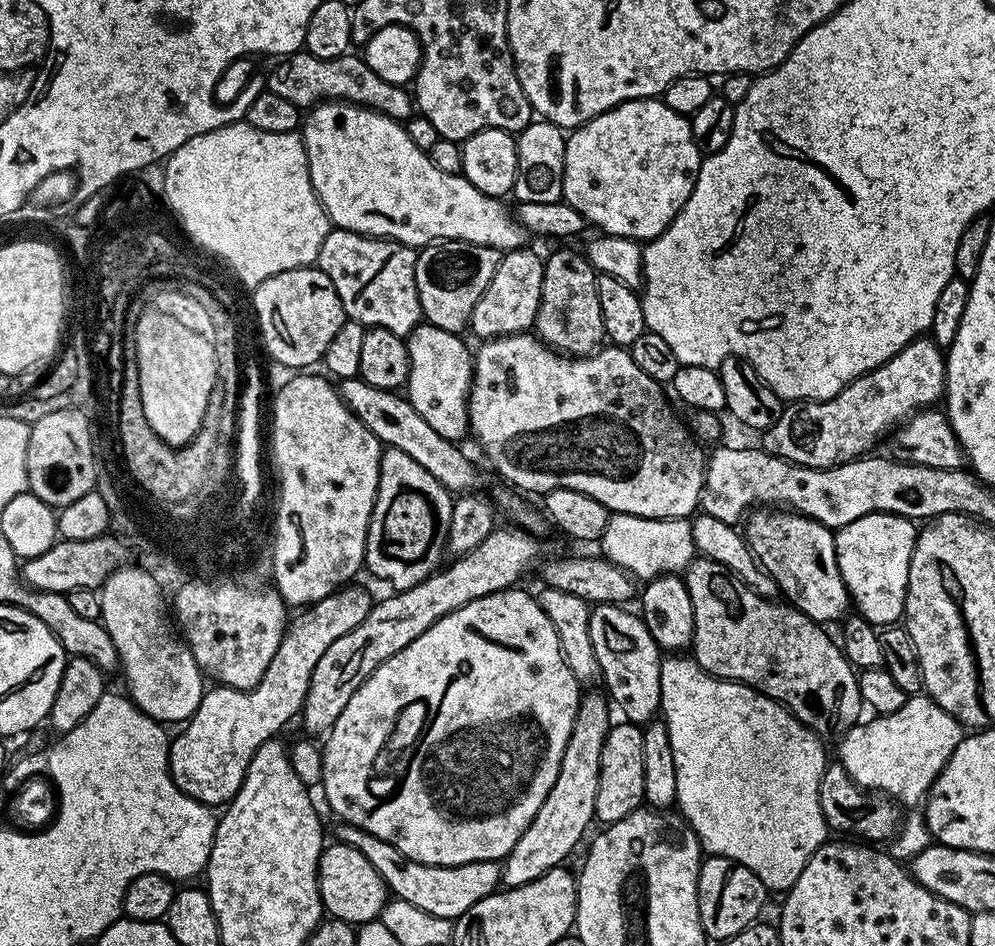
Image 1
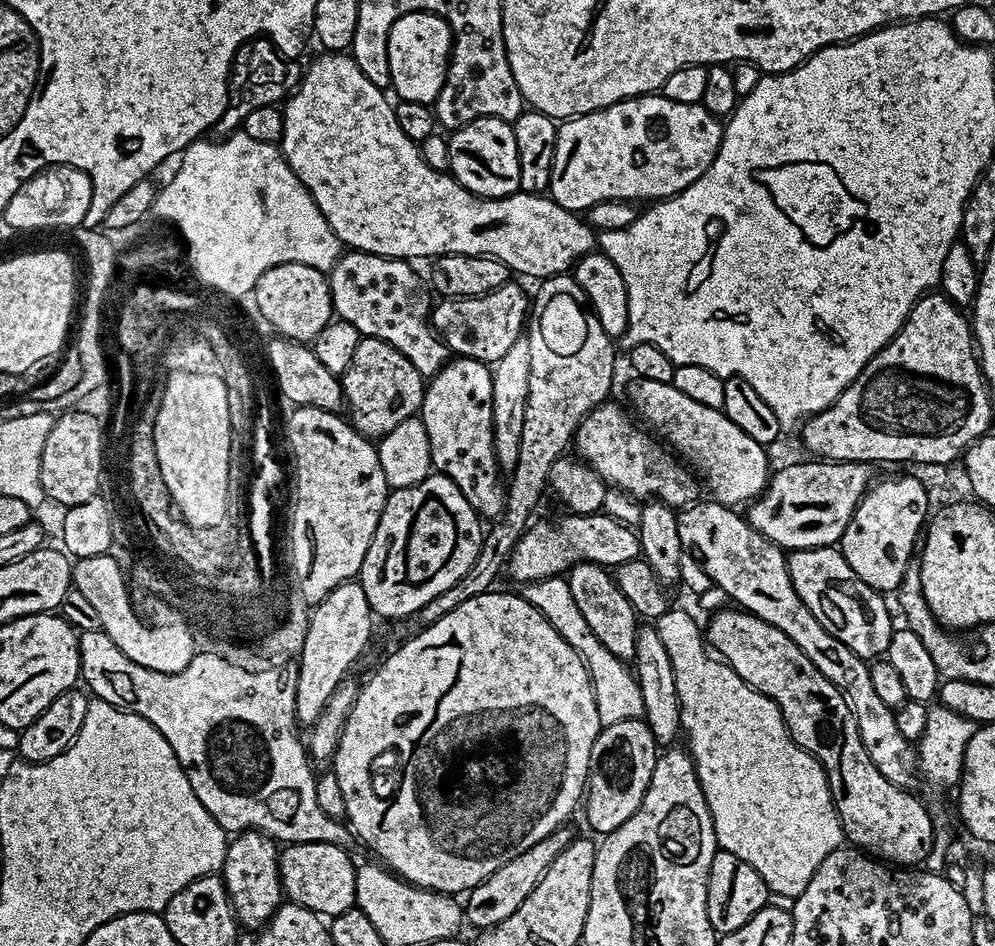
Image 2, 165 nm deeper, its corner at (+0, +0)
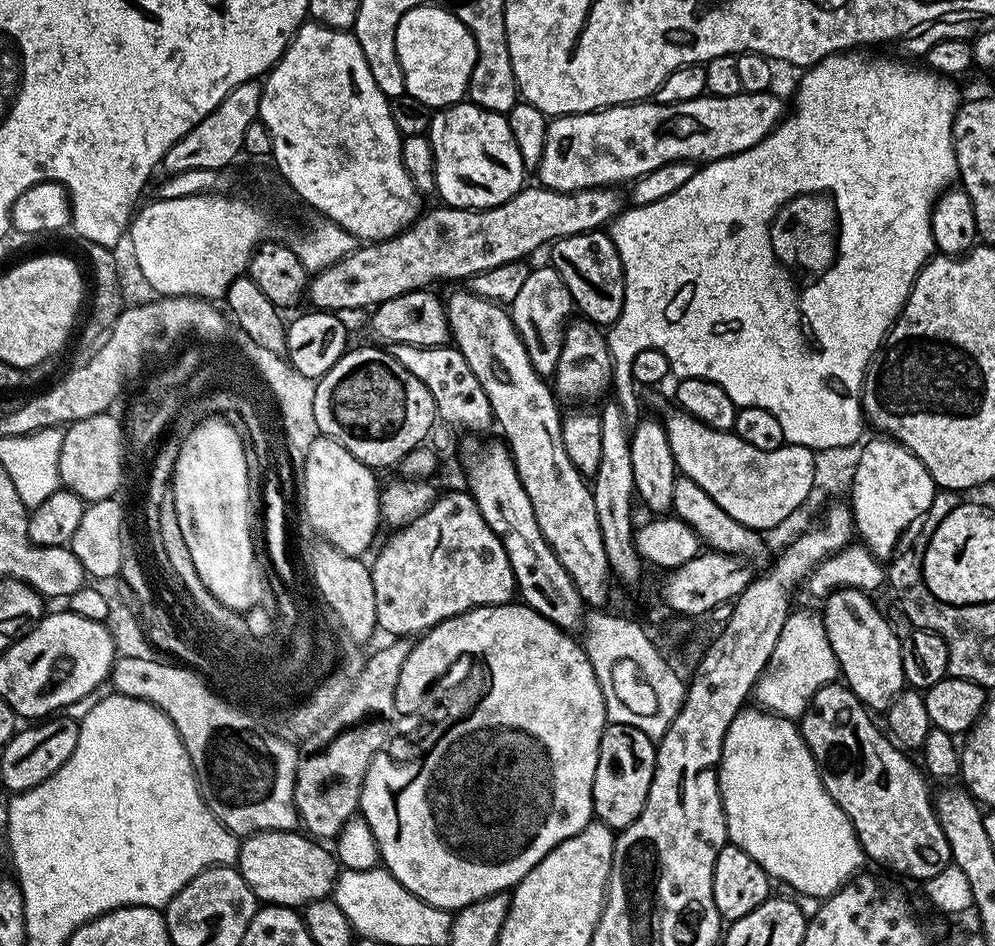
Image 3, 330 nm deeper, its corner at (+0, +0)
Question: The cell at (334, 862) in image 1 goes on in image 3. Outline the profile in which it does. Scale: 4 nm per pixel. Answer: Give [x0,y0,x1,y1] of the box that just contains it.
[238,831,338,909]

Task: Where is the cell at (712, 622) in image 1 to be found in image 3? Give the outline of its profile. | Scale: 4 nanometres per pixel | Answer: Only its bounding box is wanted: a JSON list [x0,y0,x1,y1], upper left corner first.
[798,682,952,882]

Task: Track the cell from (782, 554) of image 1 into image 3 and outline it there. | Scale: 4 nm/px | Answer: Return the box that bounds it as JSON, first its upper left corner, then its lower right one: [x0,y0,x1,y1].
[822,588,906,714]

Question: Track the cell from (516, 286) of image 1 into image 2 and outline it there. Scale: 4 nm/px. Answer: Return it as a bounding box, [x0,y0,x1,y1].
[430,282,530,366]

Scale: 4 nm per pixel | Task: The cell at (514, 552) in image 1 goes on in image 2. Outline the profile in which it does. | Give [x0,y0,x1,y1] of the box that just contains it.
[507,511,641,586]

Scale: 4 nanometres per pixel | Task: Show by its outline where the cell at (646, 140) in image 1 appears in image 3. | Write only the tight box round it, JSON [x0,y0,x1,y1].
[538,90,786,192]

